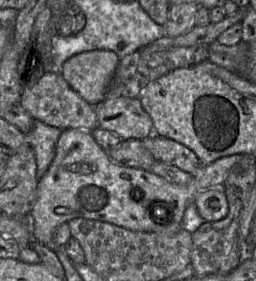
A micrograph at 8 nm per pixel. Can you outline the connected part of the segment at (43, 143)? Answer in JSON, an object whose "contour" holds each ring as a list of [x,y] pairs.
{"contour":[[[34,120],[33,127],[25,133],[26,144],[30,145],[36,157],[36,178],[40,180],[51,165],[58,139],[63,130]]]}

